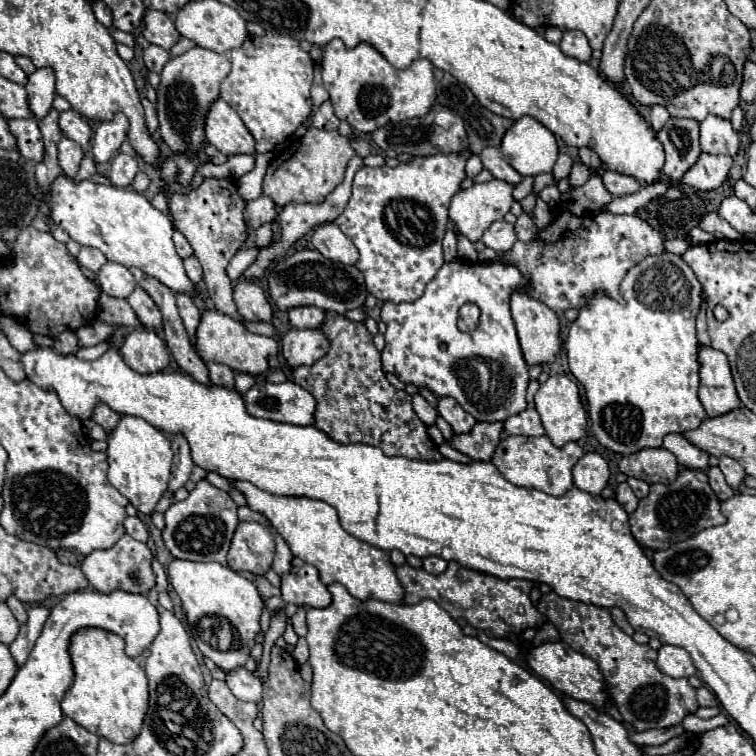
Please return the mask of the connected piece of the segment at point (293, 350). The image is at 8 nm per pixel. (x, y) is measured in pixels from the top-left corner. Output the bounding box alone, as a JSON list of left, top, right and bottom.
[281,328,331,368]

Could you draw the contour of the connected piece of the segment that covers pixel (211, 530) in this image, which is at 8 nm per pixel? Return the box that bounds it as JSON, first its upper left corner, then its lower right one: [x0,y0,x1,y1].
[163,480,237,566]

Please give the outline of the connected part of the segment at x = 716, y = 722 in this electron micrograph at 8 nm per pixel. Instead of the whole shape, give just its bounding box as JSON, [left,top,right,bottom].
[683,714,729,734]

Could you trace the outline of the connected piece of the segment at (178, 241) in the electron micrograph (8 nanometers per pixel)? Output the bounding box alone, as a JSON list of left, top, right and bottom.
[173,230,193,258]

